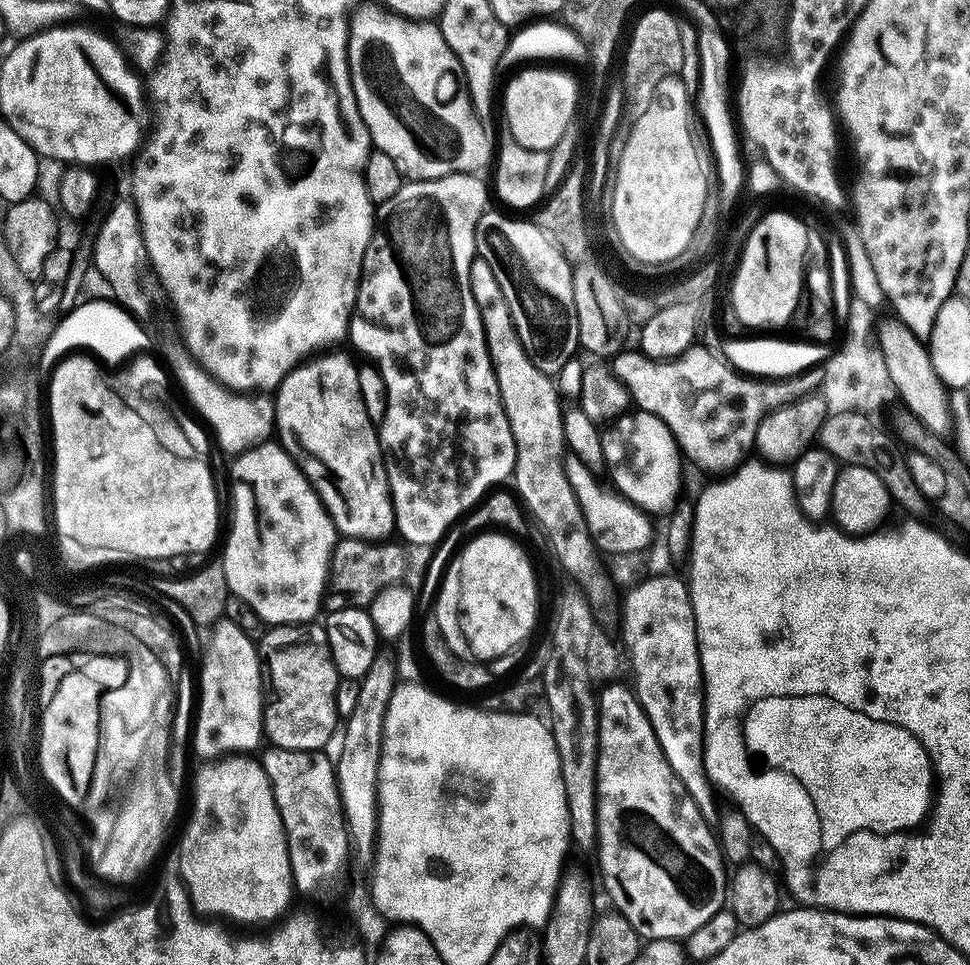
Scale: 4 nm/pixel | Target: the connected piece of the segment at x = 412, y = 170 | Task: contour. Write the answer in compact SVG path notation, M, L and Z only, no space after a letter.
M376 4L355 5L348 22L348 69L350 70L350 82L354 90L354 98L358 102L358 110L362 114L362 122L366 122L368 133L372 139L372 146L375 151L382 154L390 154L398 166L400 175L405 181L413 180L433 180L449 176L455 172L470 172L473 174L483 173L483 168L493 163L494 144L488 141L488 136L484 133L484 128L480 125L480 120L476 117L474 101L467 89L462 86L462 73L460 63L452 51L446 46L446 38L442 38L439 27L435 23L427 20L407 20L404 16L398 16L394 12L389 12L387 8Z

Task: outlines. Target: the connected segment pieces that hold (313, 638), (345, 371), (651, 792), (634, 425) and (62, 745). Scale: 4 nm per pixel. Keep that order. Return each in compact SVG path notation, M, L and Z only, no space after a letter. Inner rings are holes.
M323 623L269 627L258 641L258 651L266 677L264 734L267 743L286 750L319 752L327 749L328 739L338 732L334 694L342 677L334 666Z
M336 350L321 351L297 364L275 389L274 432L319 494L337 533L344 538L380 542L396 532L380 437L362 406L358 364L346 353L332 351Z
M608 682L599 689L598 699L597 699L597 788L596 788L596 798L597 798L597 838L595 847L600 852L600 876L604 879L604 888L608 891L608 896L612 899L611 907L615 911L619 912L621 916L626 918L626 922L630 922L630 926L634 926L634 930L637 934L642 937L645 941L649 940L679 940L681 942L687 941L690 934L694 934L694 930L698 930L698 926L703 926L704 923L709 920L709 918L714 918L714 914L718 914L725 907L726 901L730 896L730 874L729 871L726 872L726 861L724 854L721 851L720 844L717 835L714 833L713 827L708 826L699 814L698 806L694 804L694 799L687 793L686 787L679 781L679 778L675 776L674 770L670 768L670 763L666 760L666 755L663 754L662 746L659 745L658 738L655 737L654 727L650 724L650 718L645 714L642 706L639 704L639 700L633 689L629 687L627 683L618 684L619 682Z
M639 410L617 416L603 429L602 454L607 475L612 475L611 483L621 496L649 514L664 514L672 508L678 496L682 456L662 418Z
M73 670L66 673L58 690L49 695L48 720L42 728L42 768L56 784L58 794L80 801L82 790L91 786L96 752L101 749L99 704L102 689L90 678L87 671Z

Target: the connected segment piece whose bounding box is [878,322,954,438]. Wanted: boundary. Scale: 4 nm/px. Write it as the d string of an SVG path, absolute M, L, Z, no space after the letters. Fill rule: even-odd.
M895 323L895 328L888 326L880 328L878 339L882 358L886 358L886 370L890 373L890 382L894 386L899 403L908 407L907 415L926 430L937 437L943 437L943 432L953 431L953 417L951 402L949 400L949 389L938 378L934 370L934 362L928 353L928 345L925 341L919 340L910 329L901 323Z

